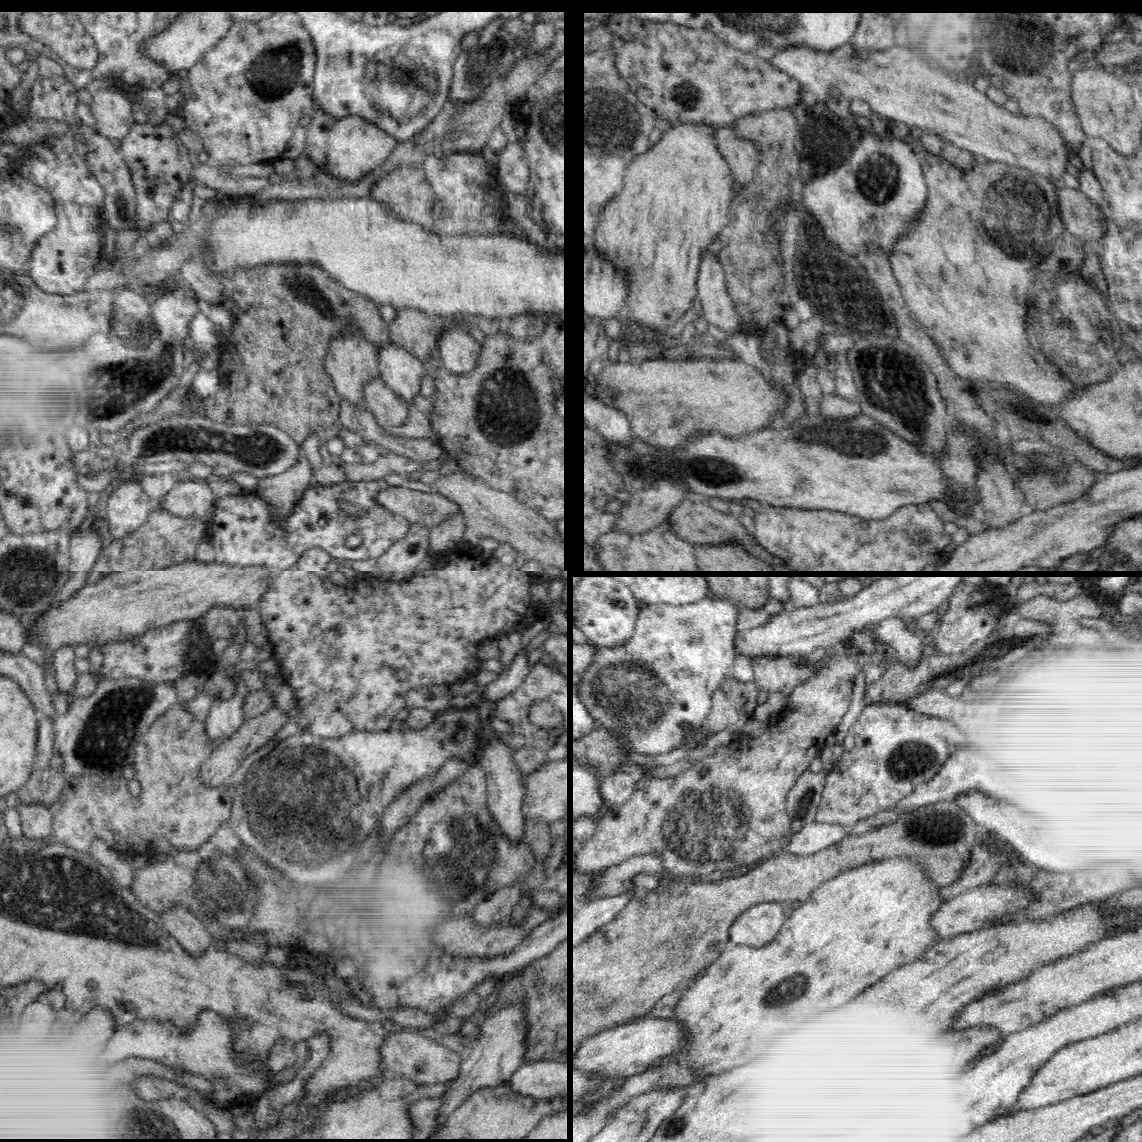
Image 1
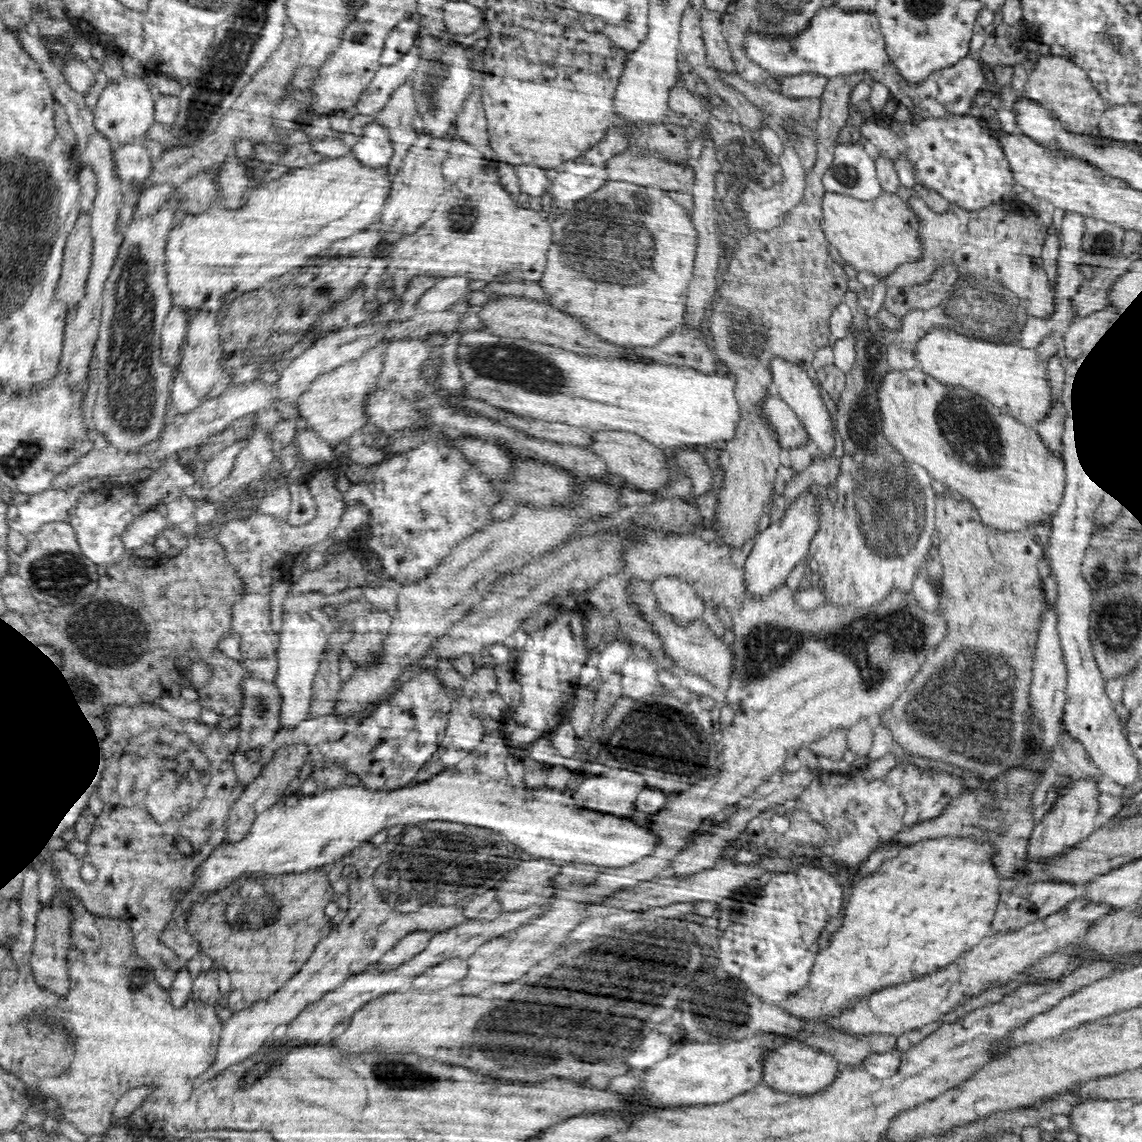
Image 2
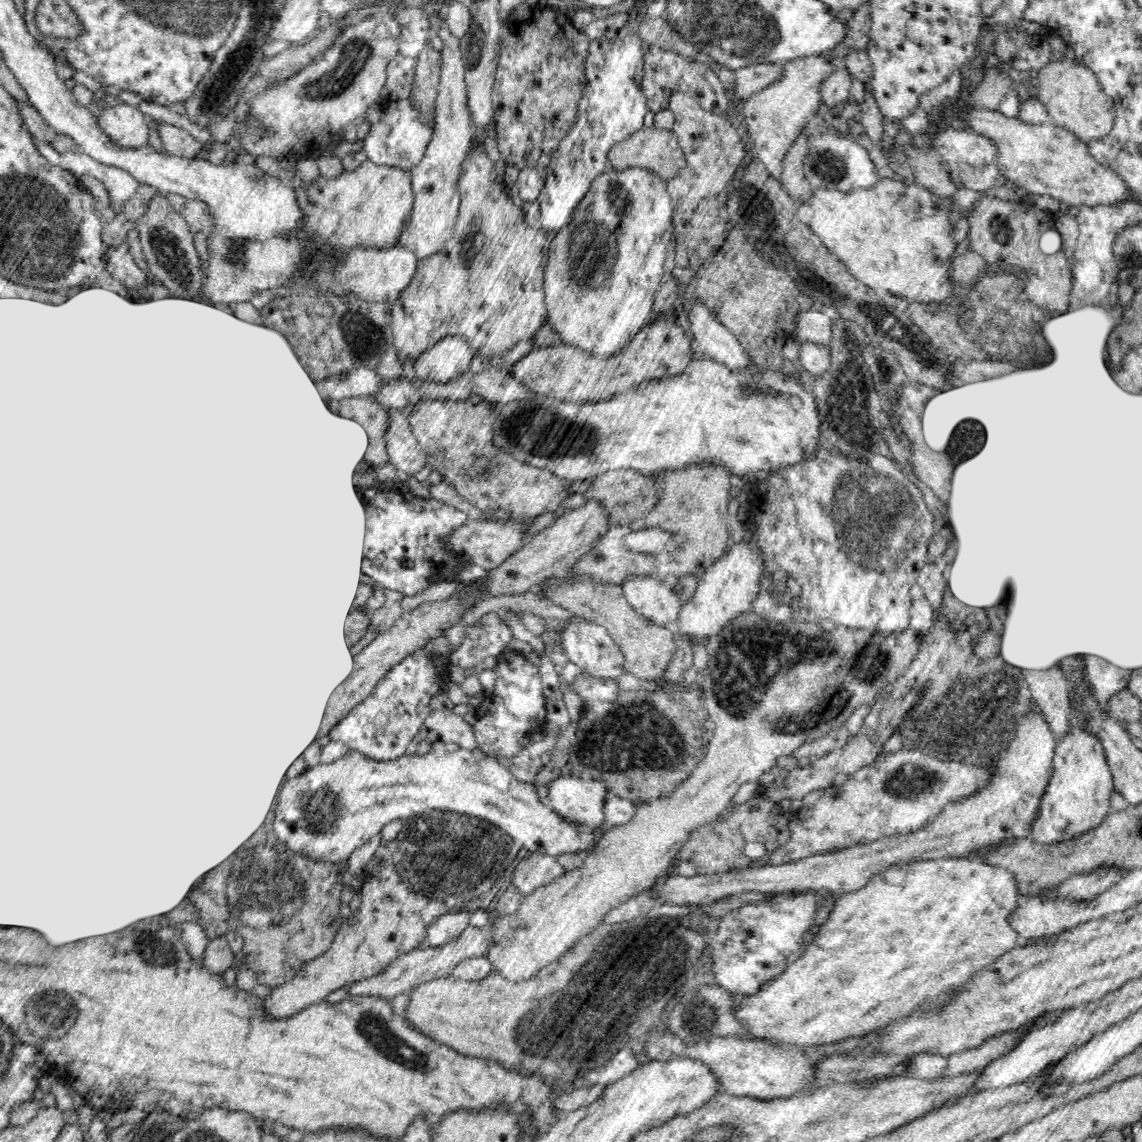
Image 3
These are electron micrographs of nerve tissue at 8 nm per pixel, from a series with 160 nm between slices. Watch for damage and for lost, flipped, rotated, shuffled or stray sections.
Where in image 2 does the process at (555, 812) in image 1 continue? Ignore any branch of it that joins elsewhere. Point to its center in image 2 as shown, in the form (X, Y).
(613, 793)

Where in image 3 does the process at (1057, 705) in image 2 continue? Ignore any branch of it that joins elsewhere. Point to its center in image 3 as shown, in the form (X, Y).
(1002, 812)

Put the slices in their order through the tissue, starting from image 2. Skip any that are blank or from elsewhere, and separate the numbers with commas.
2, 3, 1

